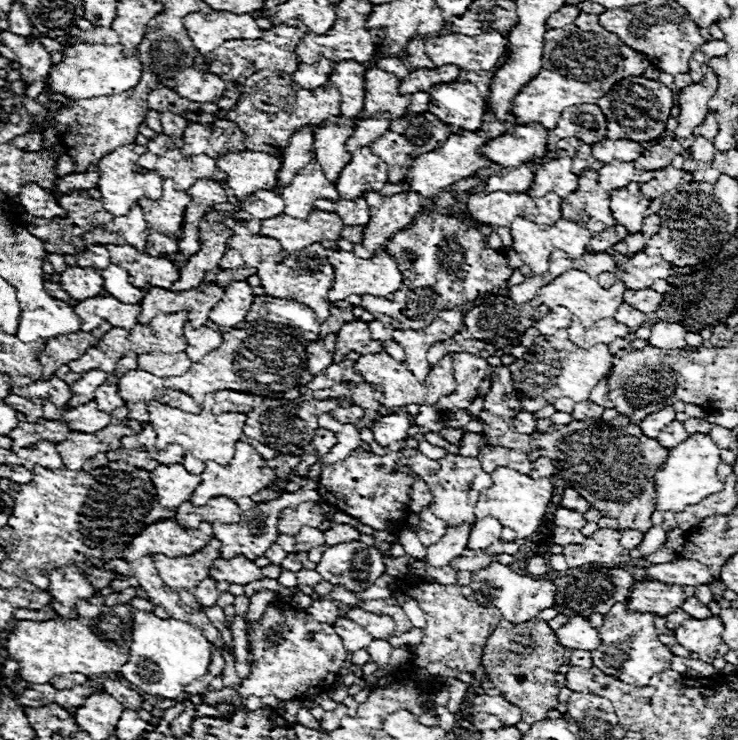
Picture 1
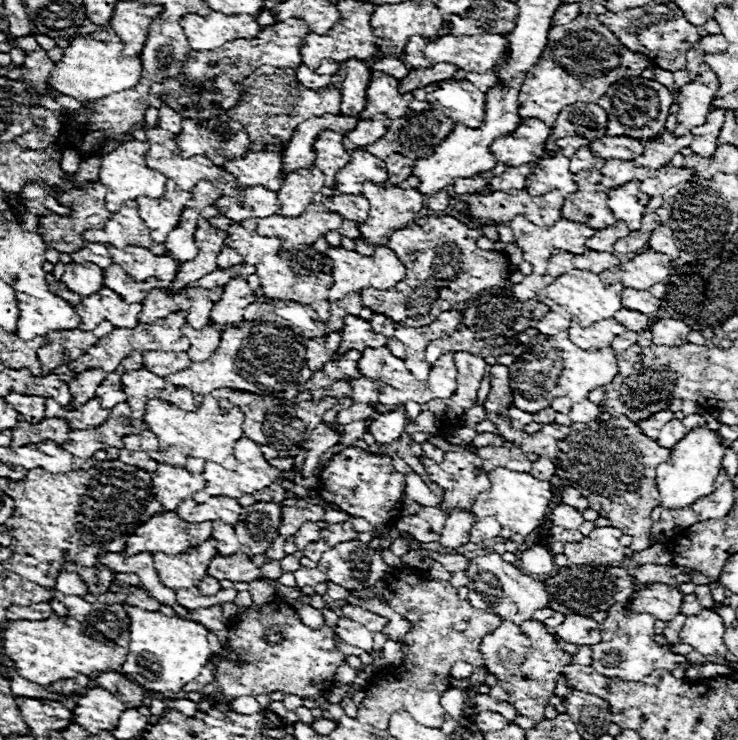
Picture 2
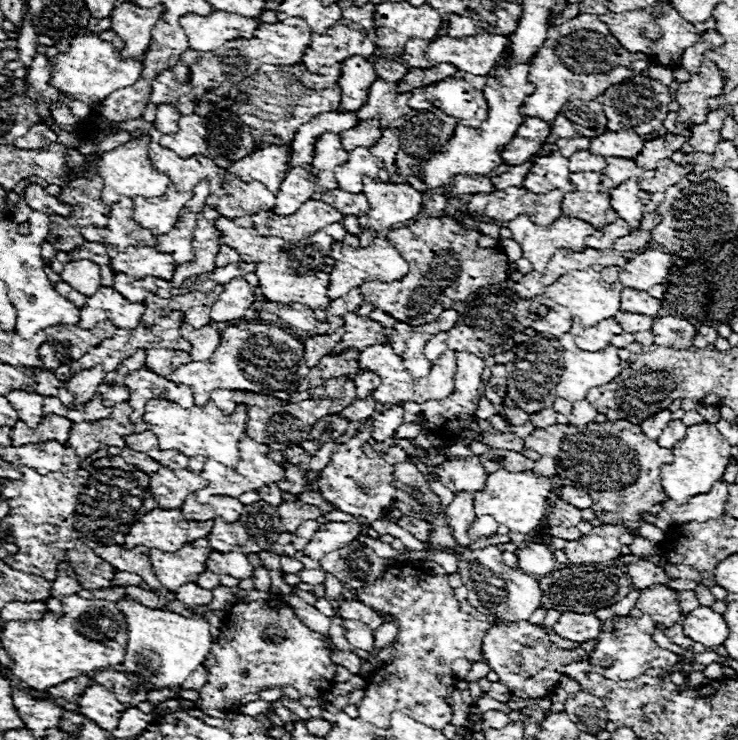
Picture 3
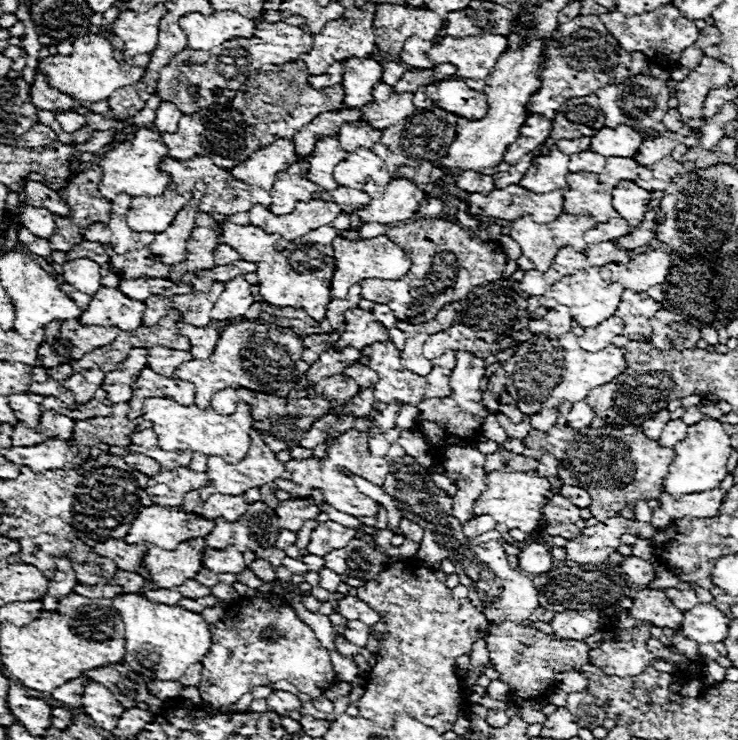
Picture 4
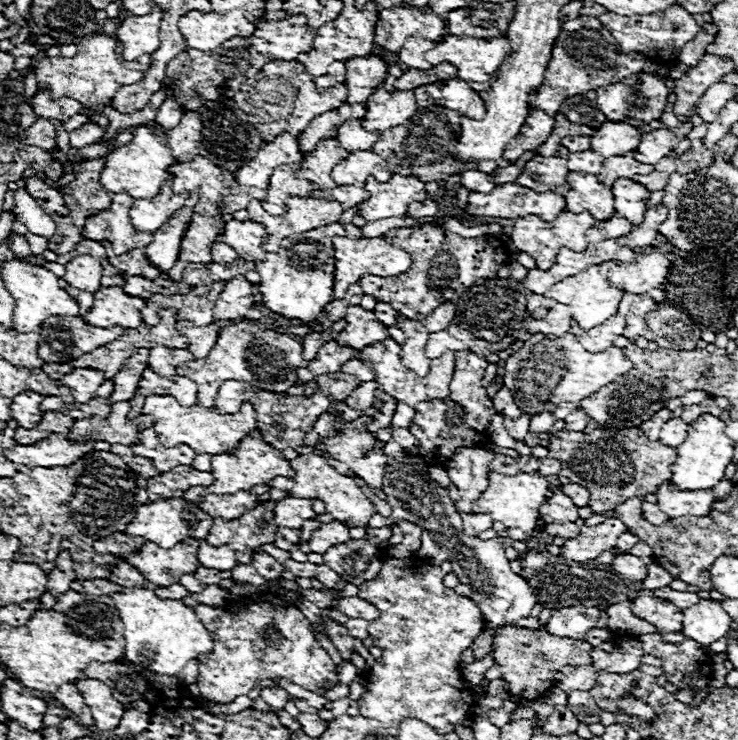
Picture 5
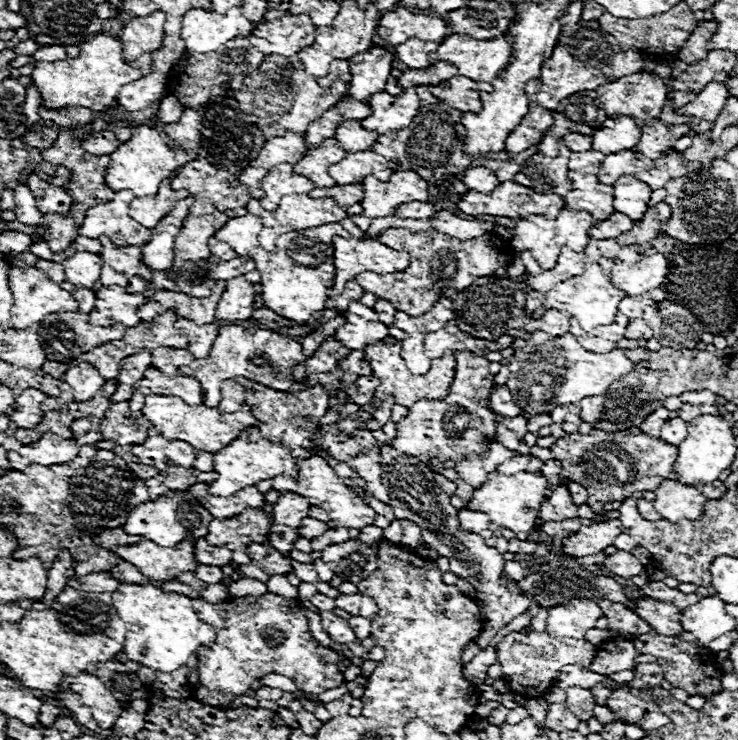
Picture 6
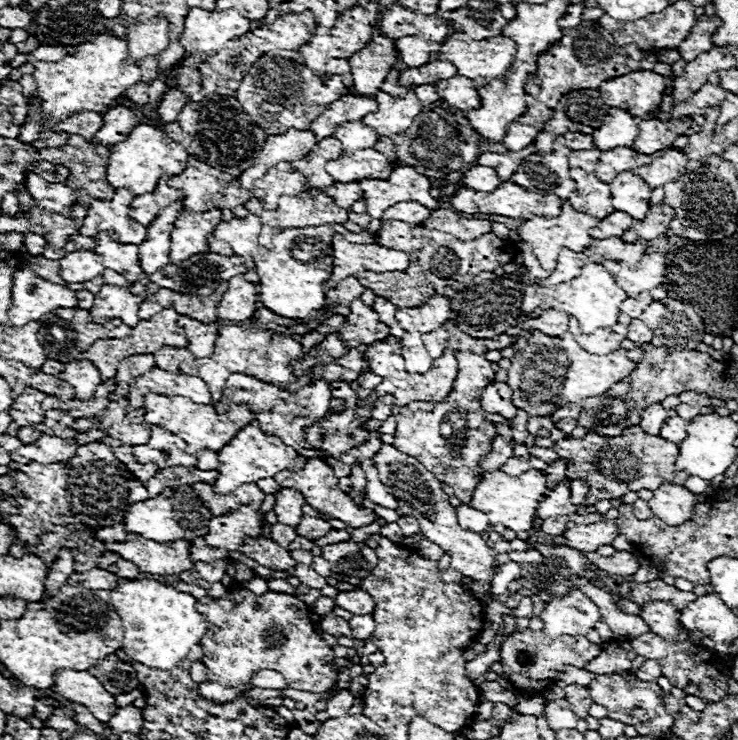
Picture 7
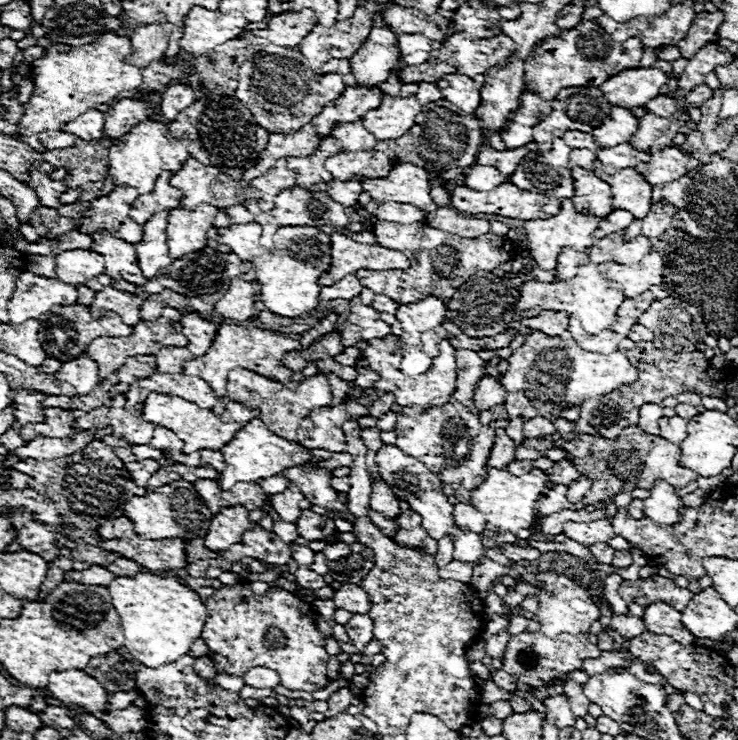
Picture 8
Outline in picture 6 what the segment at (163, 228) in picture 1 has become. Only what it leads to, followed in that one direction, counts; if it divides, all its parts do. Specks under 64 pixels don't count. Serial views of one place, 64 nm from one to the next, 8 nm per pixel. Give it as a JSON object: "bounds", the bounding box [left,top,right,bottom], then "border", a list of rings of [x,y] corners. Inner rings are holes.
{"bounds":[128,180,188,230],"border":[[[162,180],[156,196],[134,198],[128,212],[138,224],[152,230],[162,220],[162,216],[166,216],[166,212],[170,212],[174,208],[174,204],[182,198],[188,198],[188,192],[172,190],[170,180]]]}

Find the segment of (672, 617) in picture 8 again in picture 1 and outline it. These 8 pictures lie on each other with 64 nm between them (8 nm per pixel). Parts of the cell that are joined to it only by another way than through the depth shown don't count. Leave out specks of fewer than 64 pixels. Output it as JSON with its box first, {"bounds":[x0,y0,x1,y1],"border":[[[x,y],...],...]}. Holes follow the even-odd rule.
{"bounds":[628,580,686,616],"border":[[[640,580],[632,586],[628,596],[628,608],[636,612],[652,612],[658,616],[668,616],[684,604],[686,596],[682,586],[662,584],[658,580]]]}

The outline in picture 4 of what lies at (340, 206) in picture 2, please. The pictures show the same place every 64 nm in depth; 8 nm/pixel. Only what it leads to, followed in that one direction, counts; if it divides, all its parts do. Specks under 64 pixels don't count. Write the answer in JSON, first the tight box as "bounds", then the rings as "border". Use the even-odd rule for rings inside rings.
{"bounds":[312,186,370,214],"border":[[[338,186],[336,190],[330,190],[330,192],[315,192],[312,194],[312,198],[326,200],[326,202],[336,202],[346,214],[358,212],[360,208],[364,208],[370,202],[366,192],[358,192],[358,190],[342,188],[342,186]]]}

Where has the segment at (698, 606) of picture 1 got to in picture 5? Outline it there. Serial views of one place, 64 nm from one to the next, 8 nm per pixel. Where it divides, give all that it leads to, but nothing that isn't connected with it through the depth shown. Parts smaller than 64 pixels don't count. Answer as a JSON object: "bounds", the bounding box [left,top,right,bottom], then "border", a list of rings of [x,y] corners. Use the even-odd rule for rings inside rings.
{"bounds":[654,586,698,610],"border":[[[668,586],[656,590],[654,594],[662,596],[664,600],[670,600],[672,604],[678,604],[678,608],[682,608],[682,610],[698,604],[698,594],[694,594],[694,592],[678,592],[678,590],[672,590]]]}

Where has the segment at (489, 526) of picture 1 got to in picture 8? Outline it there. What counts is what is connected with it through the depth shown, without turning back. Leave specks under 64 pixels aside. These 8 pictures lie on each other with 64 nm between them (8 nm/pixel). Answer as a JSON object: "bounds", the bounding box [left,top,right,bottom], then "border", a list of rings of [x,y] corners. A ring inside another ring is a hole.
{"bounds":[454,504,486,534],"border":[[[454,504],[454,520],[460,530],[470,530],[480,534],[486,528],[482,512],[478,512],[472,504]]]}

